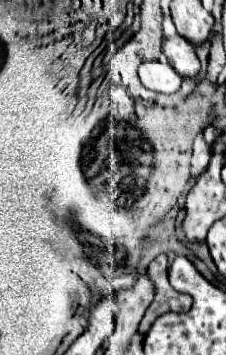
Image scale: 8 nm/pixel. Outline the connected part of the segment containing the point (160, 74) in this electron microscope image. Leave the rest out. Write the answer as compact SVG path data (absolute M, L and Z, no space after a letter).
M145 61L139 65L141 83L155 93L175 93L181 87L183 77L167 63Z

